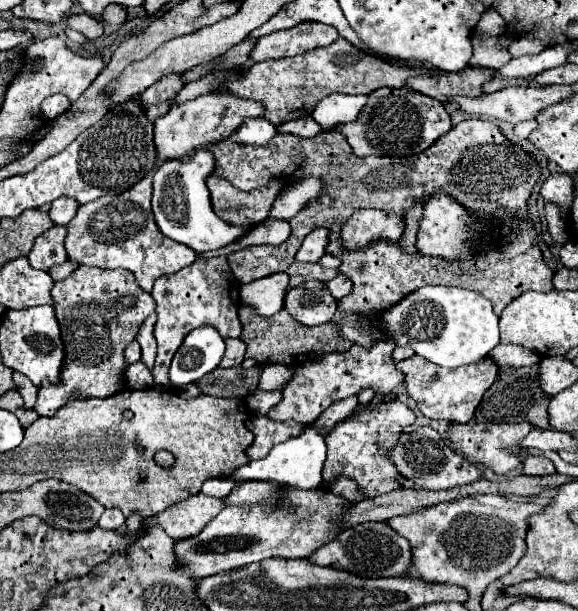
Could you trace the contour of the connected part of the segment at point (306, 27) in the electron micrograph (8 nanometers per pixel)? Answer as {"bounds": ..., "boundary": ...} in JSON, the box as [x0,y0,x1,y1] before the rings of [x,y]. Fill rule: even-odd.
{"bounds":[250,22,338,62],"boundary":[[[300,22],[292,28],[278,30],[260,38],[250,58],[254,62],[262,62],[270,58],[286,58],[318,46],[328,46],[336,38],[338,38],[338,32],[334,26],[328,26],[322,22]]]}

